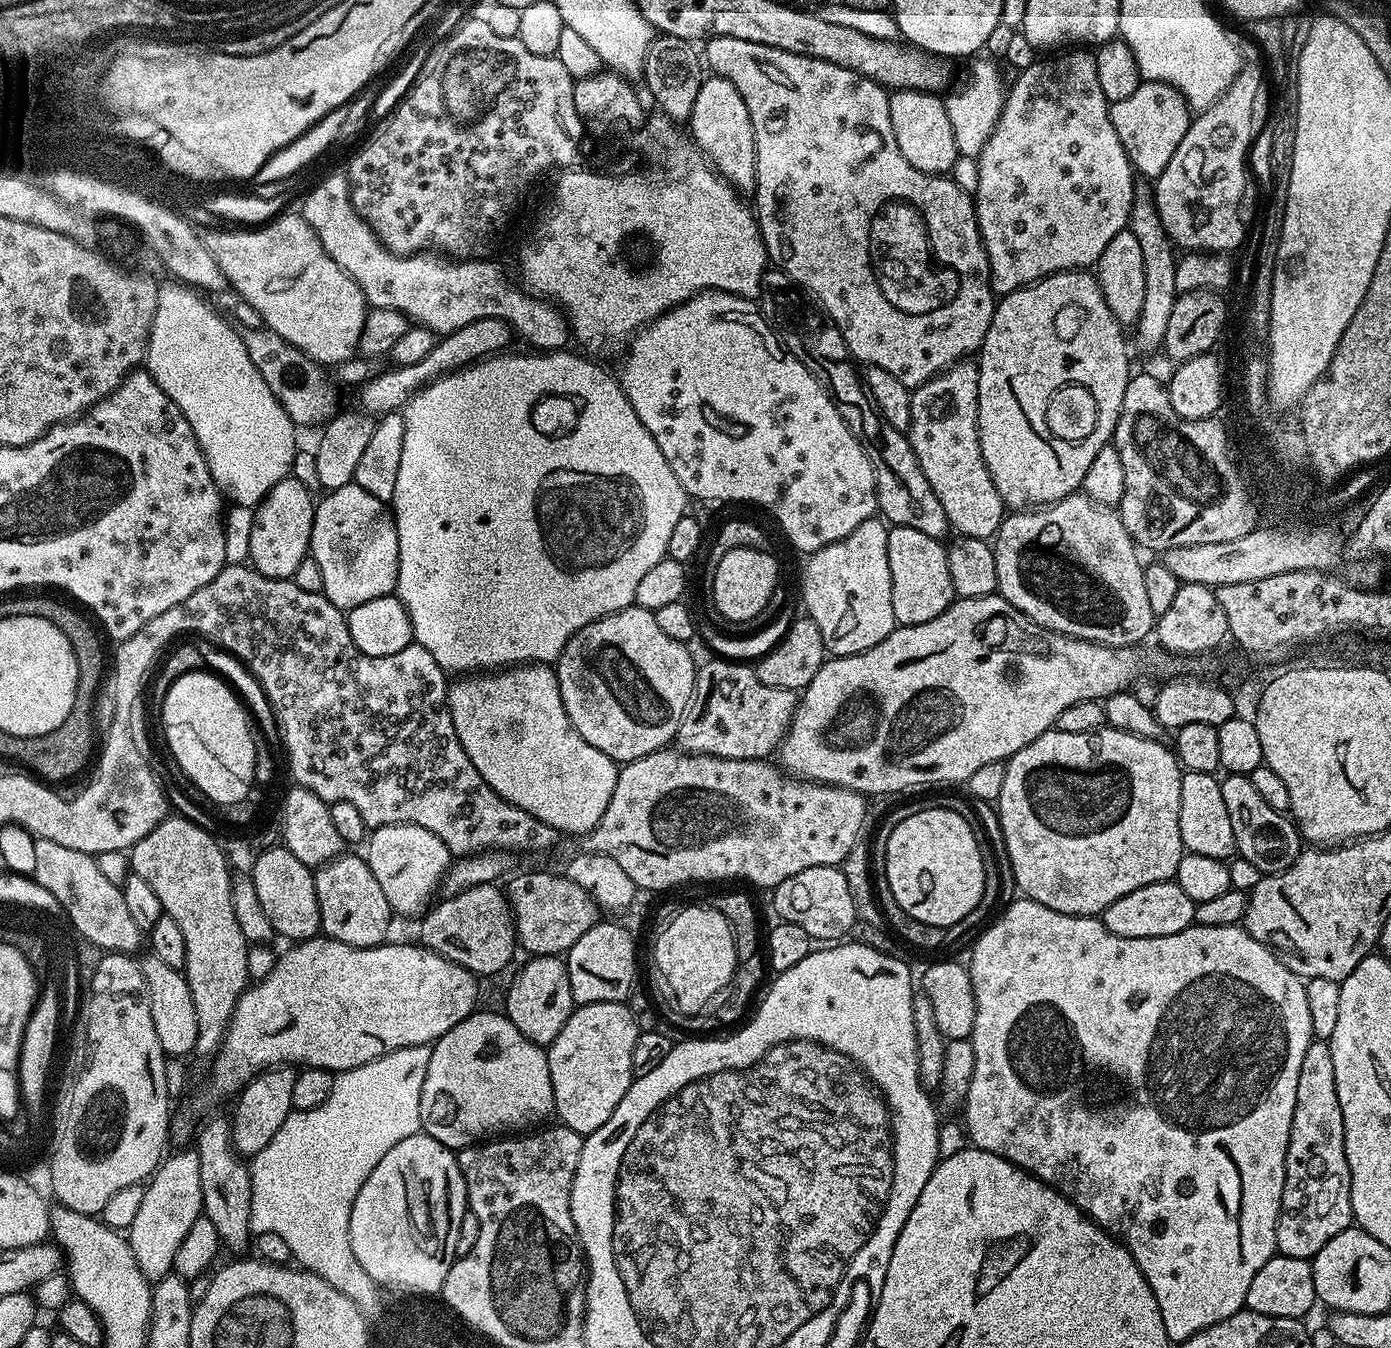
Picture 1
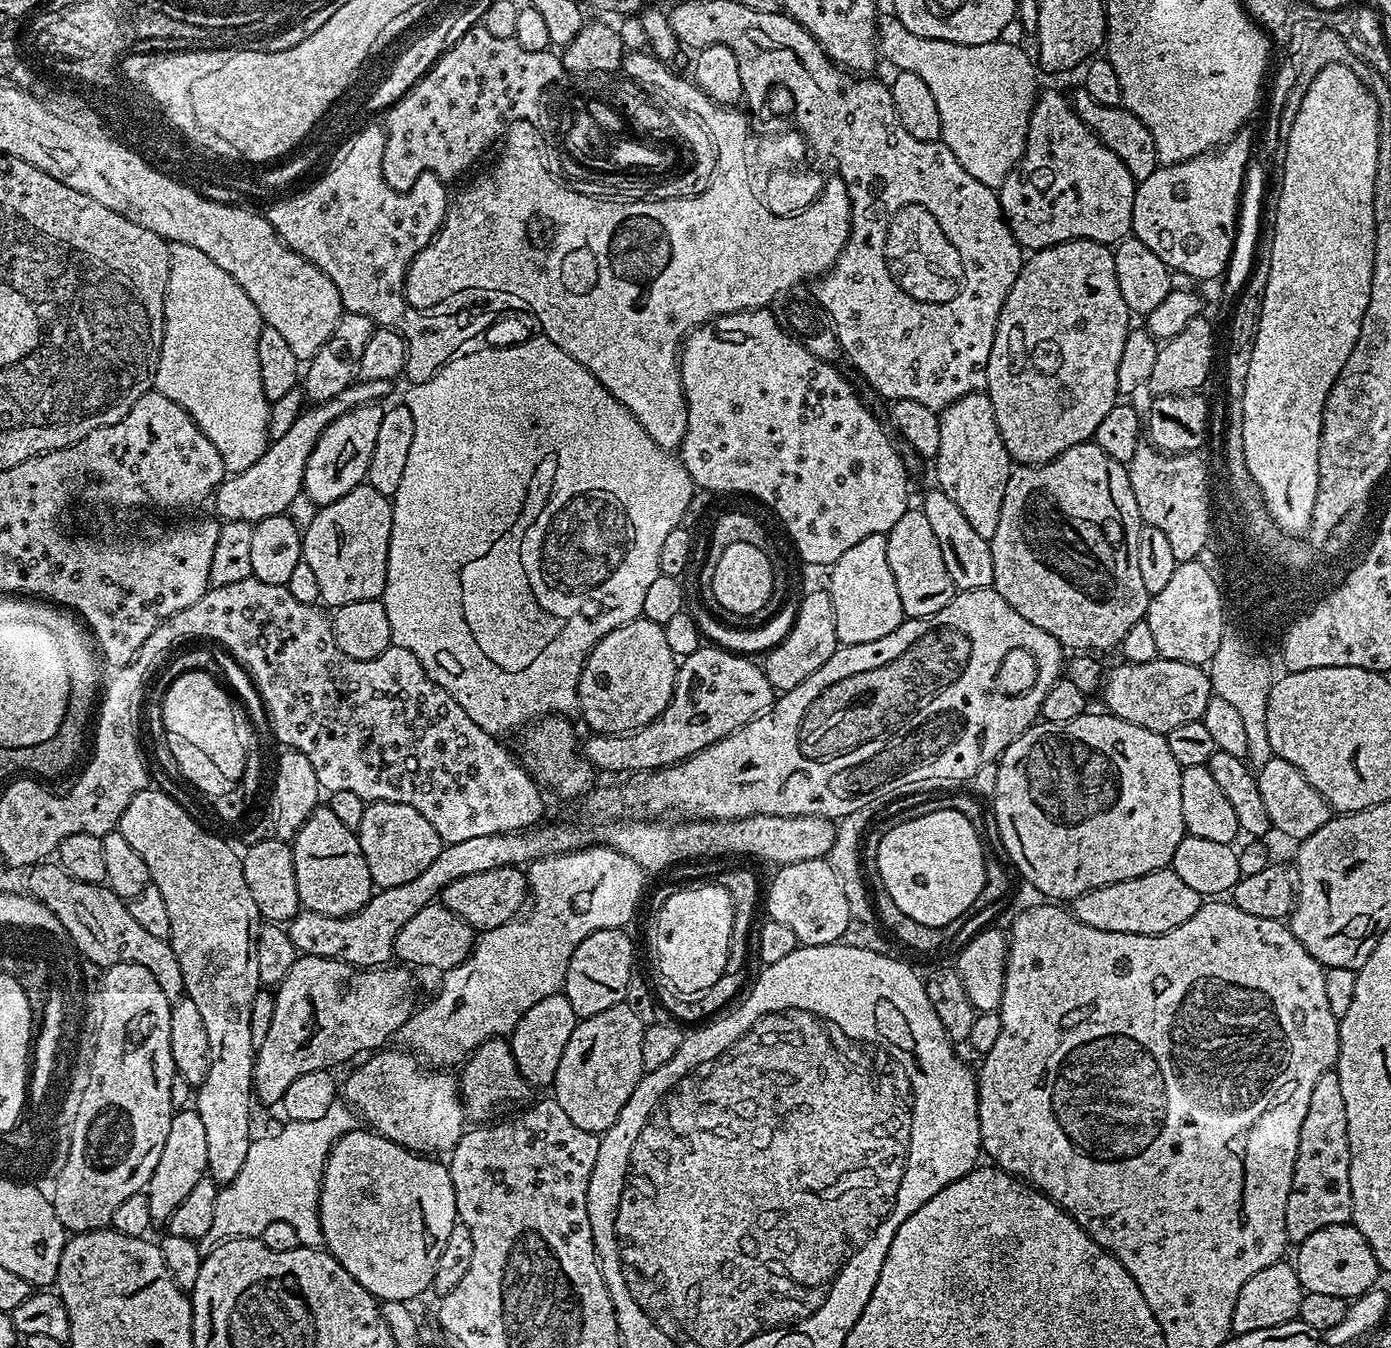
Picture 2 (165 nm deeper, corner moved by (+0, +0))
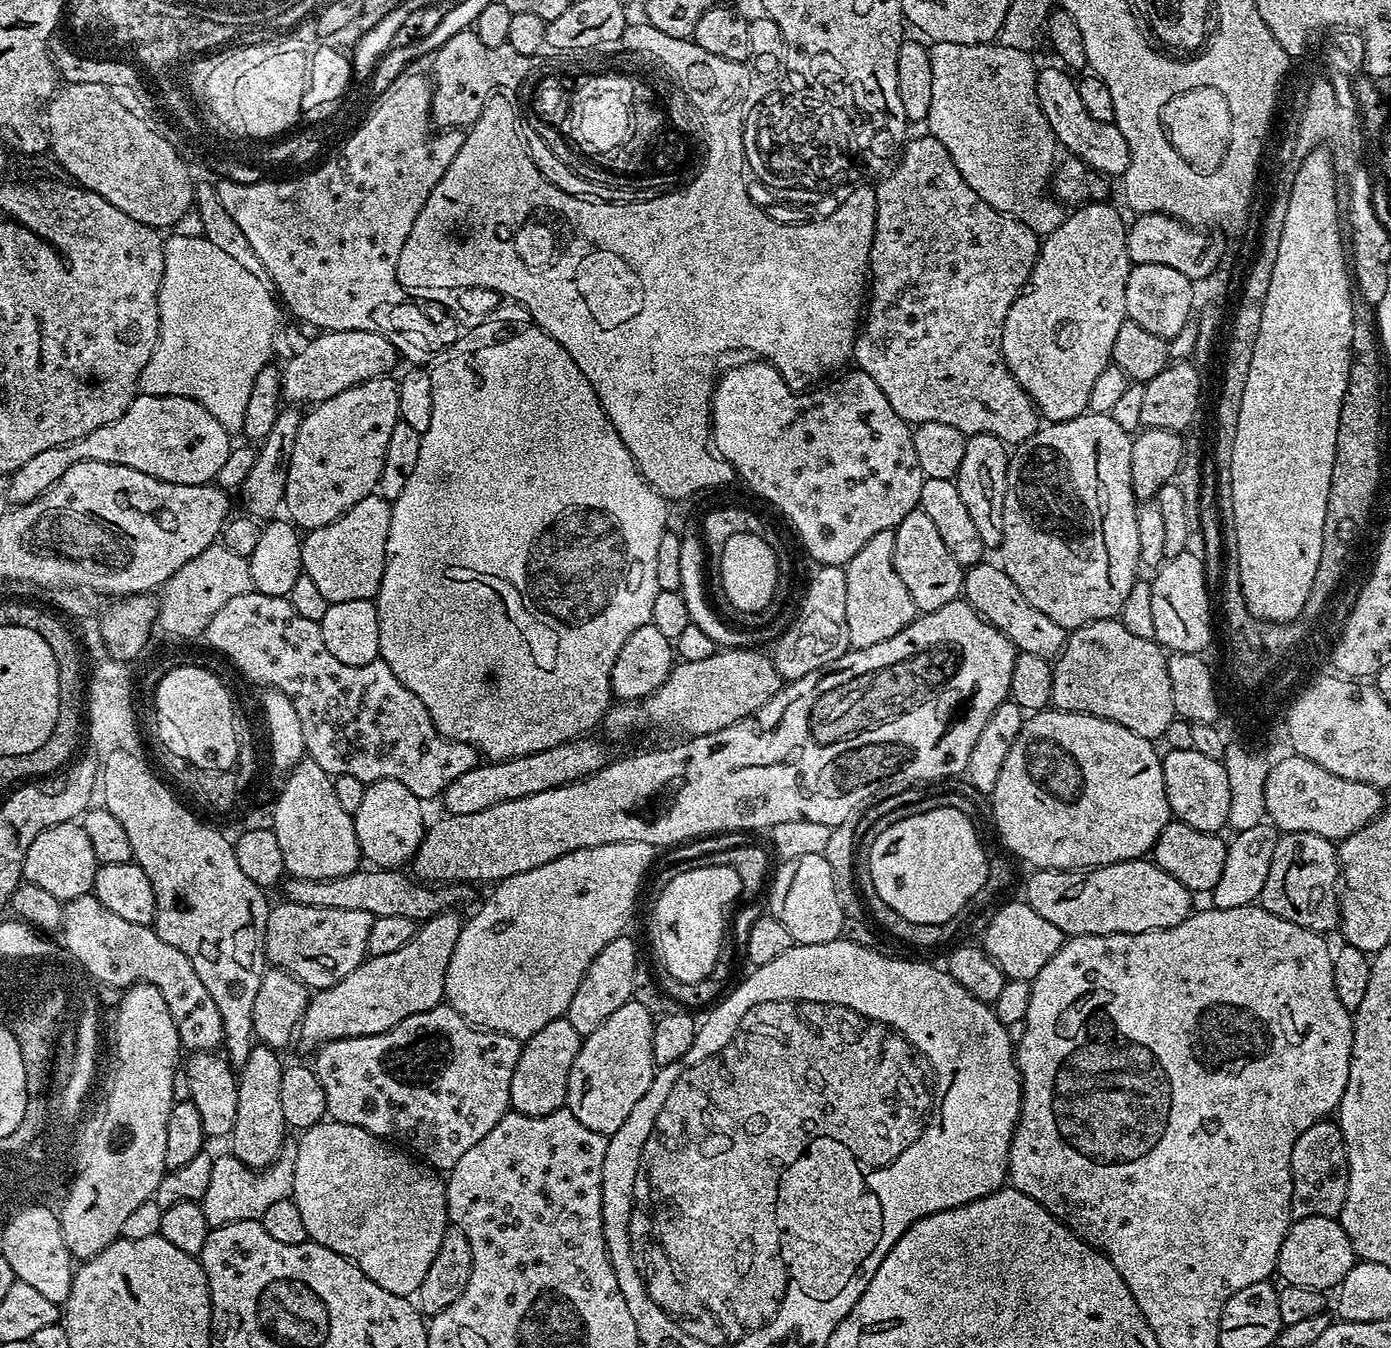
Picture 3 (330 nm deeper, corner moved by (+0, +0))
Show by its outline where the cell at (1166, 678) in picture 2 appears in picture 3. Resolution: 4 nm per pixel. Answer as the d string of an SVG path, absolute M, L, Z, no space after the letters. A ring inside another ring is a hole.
M1120 618L1095 620L1075 629L1054 661L1051 707L1106 718L1142 738L1159 741L1166 726L1177 719L1165 649L1155 639L1138 638L1126 630Z

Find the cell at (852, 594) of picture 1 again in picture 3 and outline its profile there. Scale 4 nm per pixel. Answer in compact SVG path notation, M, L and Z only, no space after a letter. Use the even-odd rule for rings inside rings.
M882 530L882 534L874 534L854 558L844 568L846 574L846 626L850 626L850 645L852 648L874 646L874 642L886 642L886 638L894 638L898 630L902 630L915 620L918 613L910 598L910 590L906 590L902 578L898 578L898 570L894 570L894 531Z

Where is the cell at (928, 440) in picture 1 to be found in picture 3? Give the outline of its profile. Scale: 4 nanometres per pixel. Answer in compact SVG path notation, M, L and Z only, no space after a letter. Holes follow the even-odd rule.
M977 434L966 439L966 454L962 454L962 466L958 466L956 485L962 502L966 502L966 511L982 537L985 549L999 549L1002 542L1002 510L1004 509L1004 491L1008 477L1009 449L1003 440L990 434Z

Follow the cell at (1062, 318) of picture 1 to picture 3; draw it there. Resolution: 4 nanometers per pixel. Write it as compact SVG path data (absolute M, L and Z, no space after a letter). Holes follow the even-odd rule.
M1089 202L1069 211L1049 236L1043 237L1040 252L1024 291L1018 294L1002 326L1002 354L1008 373L1026 390L1045 421L1073 420L1088 411L1094 381L1112 364L1118 330L1128 319L1128 229L1120 212L1109 202Z

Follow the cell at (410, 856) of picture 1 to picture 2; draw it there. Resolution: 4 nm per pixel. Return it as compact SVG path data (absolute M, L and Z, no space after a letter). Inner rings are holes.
M402 802L365 803L358 835L366 866L370 866L370 878L377 889L402 886L402 882L418 878L418 874L438 858L442 847L438 830L434 830L414 806L402 806Z

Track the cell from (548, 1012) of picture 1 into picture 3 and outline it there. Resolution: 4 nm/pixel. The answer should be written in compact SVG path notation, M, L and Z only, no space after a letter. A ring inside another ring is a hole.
M566 1018L546 1022L542 1030L535 1032L529 1040L523 1041L518 1058L518 1066L514 1070L514 1078L510 1078L511 1107L527 1116L545 1116L554 1110L565 1107L568 1099L568 1083L570 1082L570 1066L574 1066L574 1058L578 1058L581 1037L574 1026Z

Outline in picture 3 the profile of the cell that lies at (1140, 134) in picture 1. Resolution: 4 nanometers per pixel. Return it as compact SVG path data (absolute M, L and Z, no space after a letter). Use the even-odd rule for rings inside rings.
M1041 67L1036 73L1036 93L1042 106L1042 114L1046 114L1046 122L1056 135L1057 145L1064 148L1069 157L1081 160L1086 167L1093 168L1105 178L1123 177L1130 166L1130 146L1126 146L1126 138L1122 130L1118 130L1115 122L1098 122L1082 106L1082 98L1076 89L1077 81L1071 71L1063 67Z

